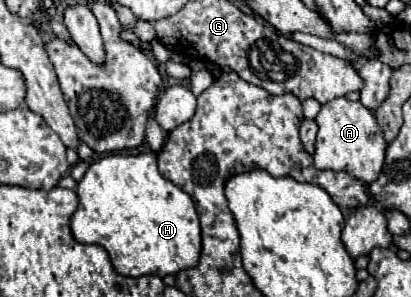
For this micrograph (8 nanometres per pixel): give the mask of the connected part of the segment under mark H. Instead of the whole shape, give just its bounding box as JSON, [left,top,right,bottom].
[70,153,202,277]

